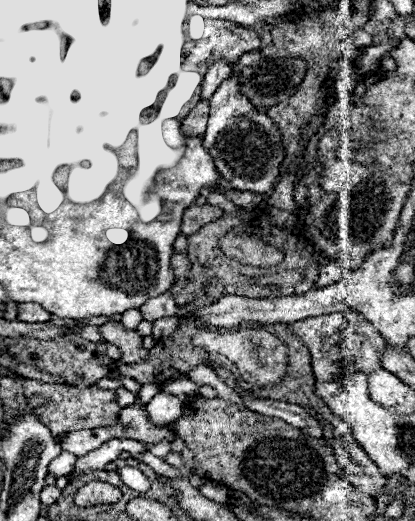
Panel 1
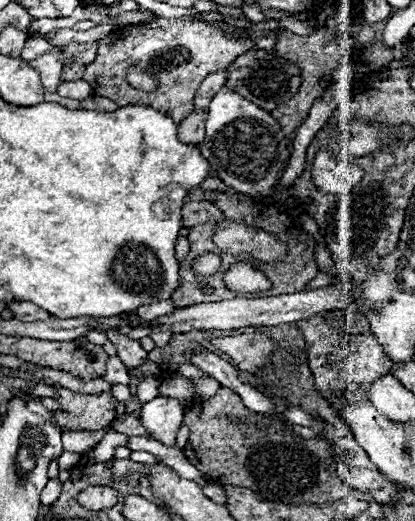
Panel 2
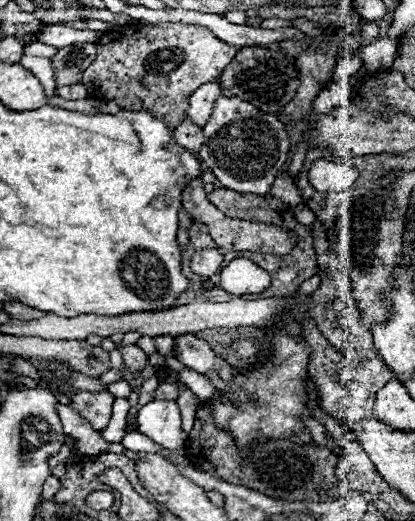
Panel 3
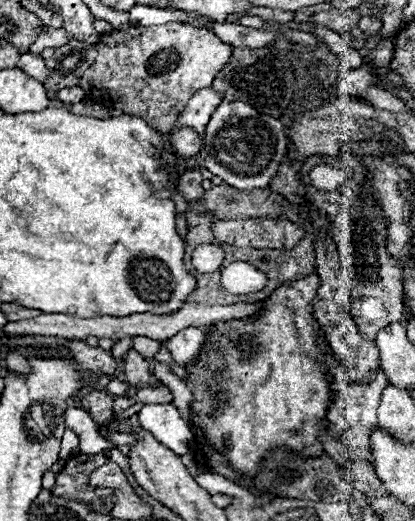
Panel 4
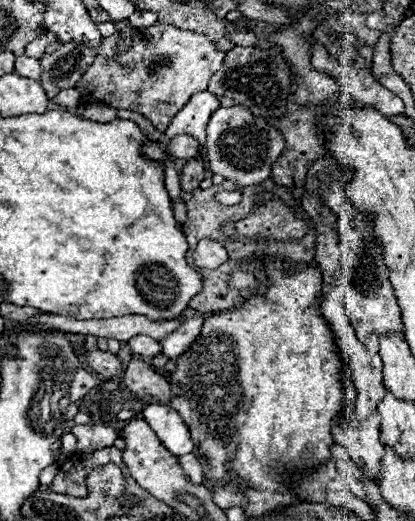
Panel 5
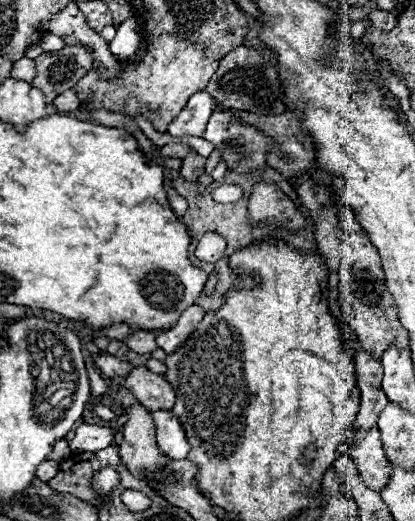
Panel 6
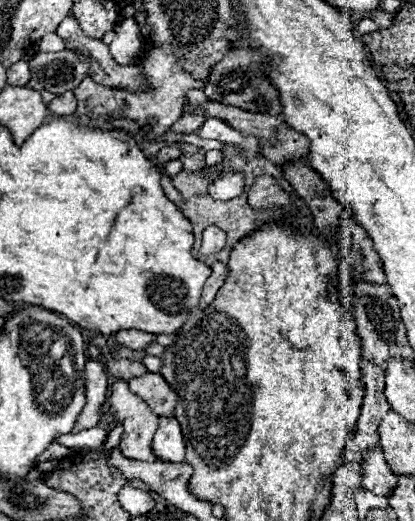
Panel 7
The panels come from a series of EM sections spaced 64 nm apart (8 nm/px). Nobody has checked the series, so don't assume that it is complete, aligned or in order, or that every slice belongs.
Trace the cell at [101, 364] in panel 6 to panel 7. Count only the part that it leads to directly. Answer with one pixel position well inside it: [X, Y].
[126, 370]

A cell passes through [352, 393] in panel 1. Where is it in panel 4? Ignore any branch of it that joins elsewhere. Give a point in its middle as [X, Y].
[407, 472]

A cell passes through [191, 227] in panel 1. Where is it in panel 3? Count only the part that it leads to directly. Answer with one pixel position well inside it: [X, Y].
[194, 197]

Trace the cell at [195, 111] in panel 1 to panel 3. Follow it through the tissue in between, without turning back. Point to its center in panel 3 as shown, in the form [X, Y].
[188, 135]

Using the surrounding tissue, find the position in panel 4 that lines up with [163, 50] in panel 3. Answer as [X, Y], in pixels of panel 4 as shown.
[163, 50]

